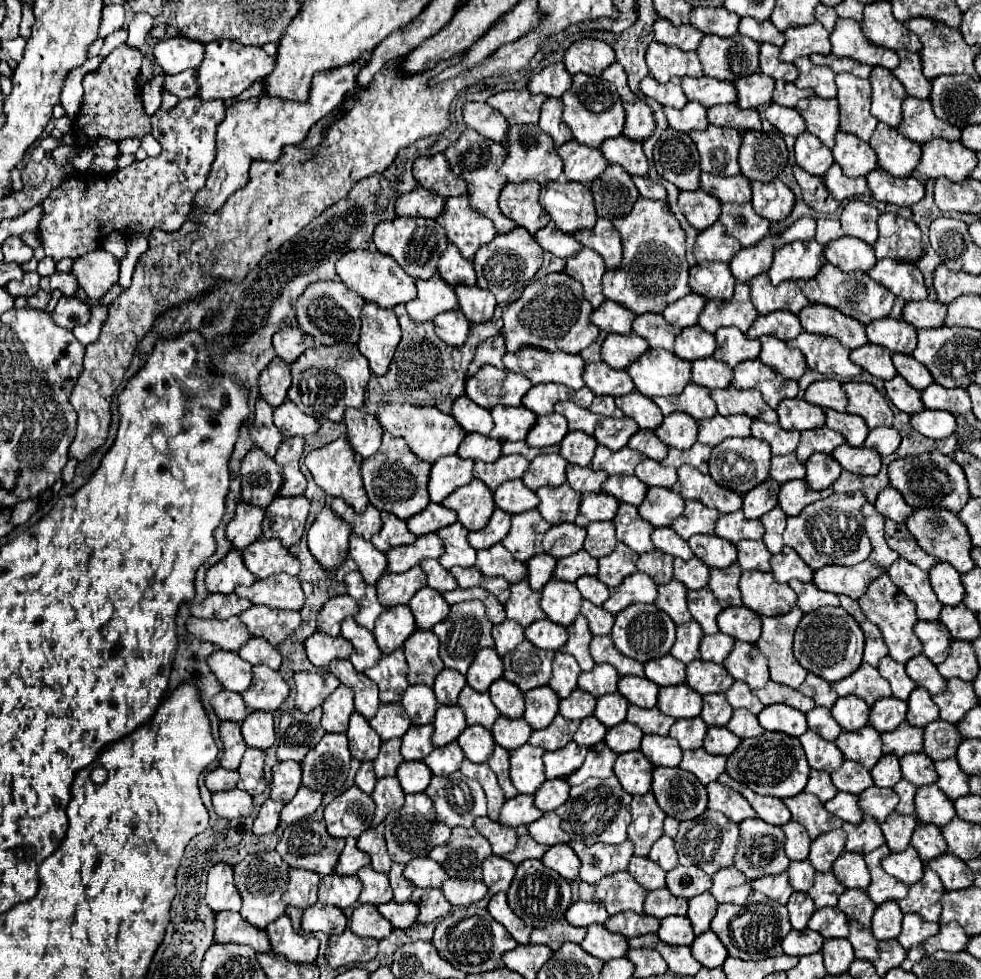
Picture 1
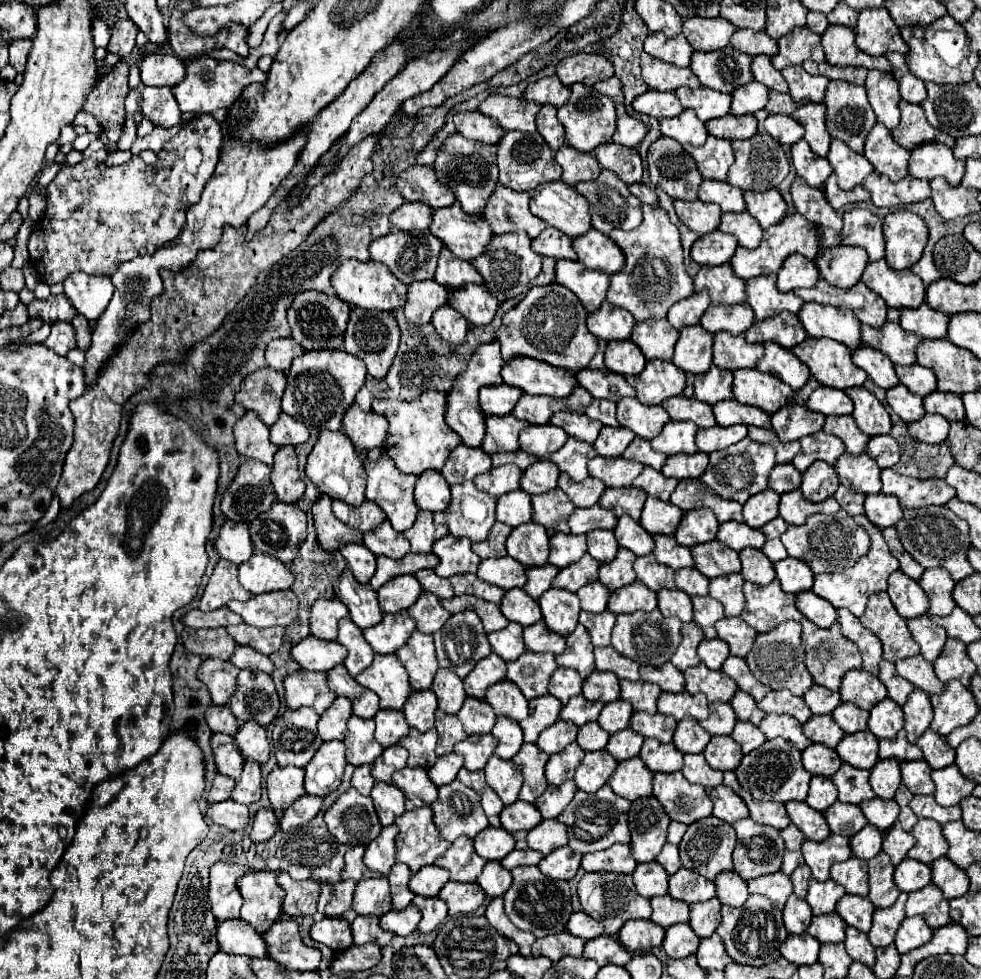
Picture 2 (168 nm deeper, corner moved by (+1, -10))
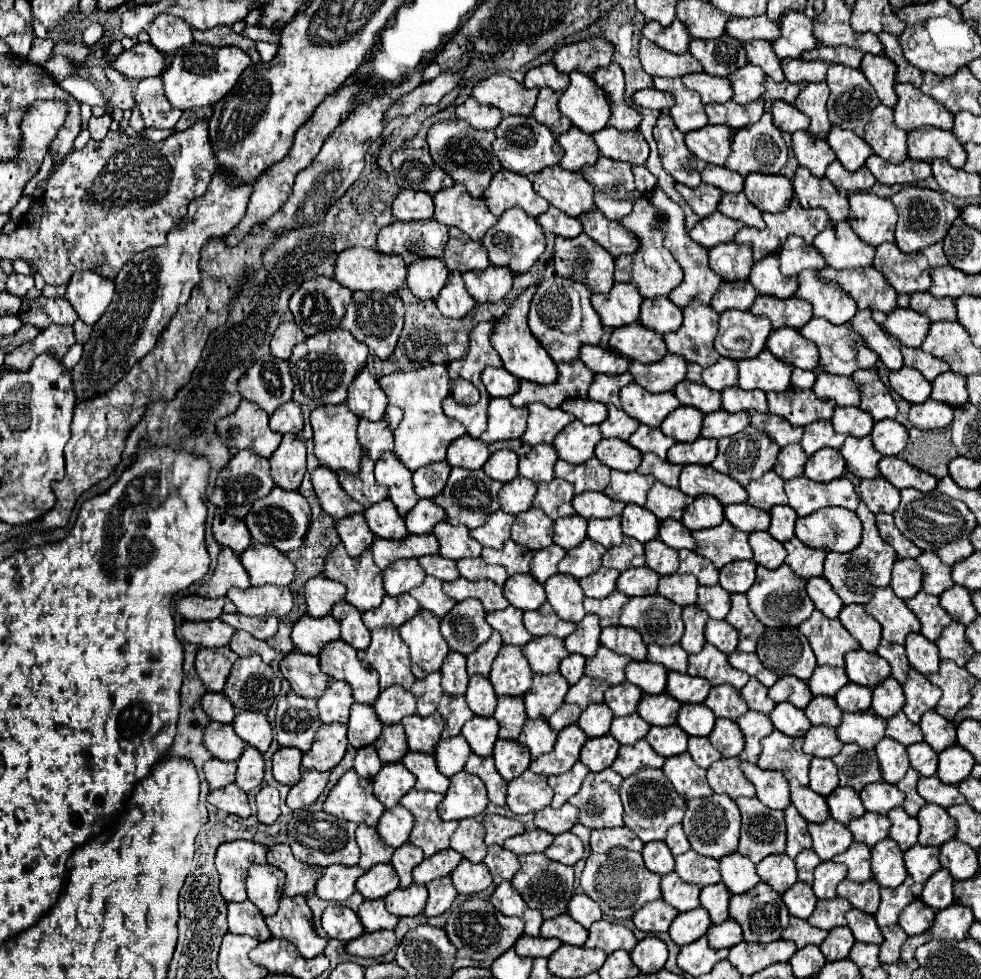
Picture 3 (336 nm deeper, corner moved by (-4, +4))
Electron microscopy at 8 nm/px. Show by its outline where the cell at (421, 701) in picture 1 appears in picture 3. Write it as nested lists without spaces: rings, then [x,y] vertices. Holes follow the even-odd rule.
[[[433,672],[433,674],[429,674],[429,676],[421,678],[421,680],[415,680],[411,692],[413,692],[415,700],[417,700],[417,714],[421,718],[433,714],[437,710],[437,700],[443,694],[441,674]]]

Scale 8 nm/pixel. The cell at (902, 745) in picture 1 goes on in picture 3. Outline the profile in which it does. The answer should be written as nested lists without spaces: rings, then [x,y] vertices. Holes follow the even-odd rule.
[[[899,712],[897,716],[889,718],[889,726],[887,726],[887,736],[901,742],[903,746],[911,746],[917,742],[923,742],[923,734],[921,728],[917,724],[913,724],[903,712]]]

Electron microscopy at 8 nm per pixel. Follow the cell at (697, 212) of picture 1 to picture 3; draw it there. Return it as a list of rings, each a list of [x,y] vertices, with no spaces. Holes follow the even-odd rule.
[[[675,184],[675,190],[685,198],[685,202],[691,206],[691,210],[699,216],[699,218],[705,218],[705,216],[711,216],[717,206],[719,206],[719,200],[723,196],[721,190],[709,186],[709,184],[699,184],[697,188],[689,188],[685,184]]]

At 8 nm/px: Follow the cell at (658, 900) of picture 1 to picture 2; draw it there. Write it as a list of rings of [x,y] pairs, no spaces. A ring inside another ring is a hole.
[[[668,894],[652,898],[652,922],[668,928],[676,922],[688,922],[688,918],[688,904],[674,900]]]

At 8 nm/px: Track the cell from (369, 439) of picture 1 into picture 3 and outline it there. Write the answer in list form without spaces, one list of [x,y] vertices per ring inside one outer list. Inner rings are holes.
[[[367,366],[359,370],[355,380],[349,384],[347,390],[347,406],[353,414],[367,420],[381,420],[385,416],[387,408],[387,396],[381,390],[377,378],[369,372]]]

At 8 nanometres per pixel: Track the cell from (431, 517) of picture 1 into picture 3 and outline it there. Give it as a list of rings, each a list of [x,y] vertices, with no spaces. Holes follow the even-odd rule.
[[[419,500],[411,512],[405,514],[409,534],[427,534],[437,522],[445,520],[445,510],[433,500]]]

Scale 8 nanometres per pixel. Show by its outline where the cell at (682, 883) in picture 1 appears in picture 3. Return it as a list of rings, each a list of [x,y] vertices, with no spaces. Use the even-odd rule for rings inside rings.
[[[687,850],[681,856],[675,856],[675,872],[681,880],[693,882],[697,886],[709,886],[721,882],[719,862],[707,856],[697,854],[695,850]]]

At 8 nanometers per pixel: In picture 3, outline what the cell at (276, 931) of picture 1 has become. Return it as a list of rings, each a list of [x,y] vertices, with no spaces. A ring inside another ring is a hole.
[[[283,896],[279,910],[267,916],[265,922],[275,938],[291,940],[303,958],[315,958],[327,946],[327,940],[315,932],[313,914],[305,896]]]

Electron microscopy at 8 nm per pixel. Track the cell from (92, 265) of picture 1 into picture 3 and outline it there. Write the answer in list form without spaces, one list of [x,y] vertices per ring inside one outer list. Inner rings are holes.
[[[75,272],[67,286],[67,302],[75,308],[79,320],[93,326],[111,304],[115,286],[95,272]]]

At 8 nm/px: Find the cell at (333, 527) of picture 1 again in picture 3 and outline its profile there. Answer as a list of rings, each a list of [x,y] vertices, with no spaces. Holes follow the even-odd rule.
[[[319,466],[311,474],[311,484],[313,484],[313,490],[315,490],[323,510],[327,514],[331,514],[333,520],[341,520],[349,514],[363,512],[363,506],[357,504],[353,498],[349,498],[347,492],[341,488],[337,474],[331,468]]]

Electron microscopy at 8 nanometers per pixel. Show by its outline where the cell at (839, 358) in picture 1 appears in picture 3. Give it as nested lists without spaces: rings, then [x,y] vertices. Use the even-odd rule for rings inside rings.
[[[811,318],[803,328],[801,328],[801,334],[807,338],[807,340],[813,340],[815,346],[819,348],[819,354],[821,354],[821,368],[825,372],[831,372],[831,374],[841,374],[841,376],[851,376],[855,370],[859,368],[873,368],[875,362],[877,362],[877,354],[861,340],[861,336],[857,336],[853,332],[853,326],[849,324],[841,324],[841,326],[833,326],[829,320],[823,320],[823,318]]]

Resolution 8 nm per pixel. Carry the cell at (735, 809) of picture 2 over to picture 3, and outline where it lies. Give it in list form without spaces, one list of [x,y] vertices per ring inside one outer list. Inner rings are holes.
[[[721,758],[707,768],[707,780],[719,794],[729,794],[733,800],[741,796],[755,796],[755,788],[739,768],[739,758]]]

